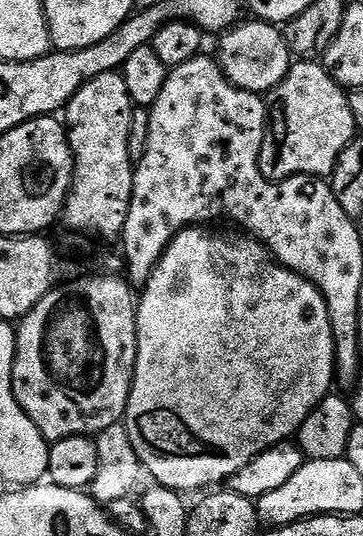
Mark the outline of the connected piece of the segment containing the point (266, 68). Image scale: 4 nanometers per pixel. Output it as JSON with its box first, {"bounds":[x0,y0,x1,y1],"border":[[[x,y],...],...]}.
{"bounds":[217,19,293,94],"border":[[[248,19],[234,24],[220,36],[217,62],[228,81],[237,88],[255,94],[274,92],[293,66],[293,56],[287,48],[284,32],[274,23]]]}

